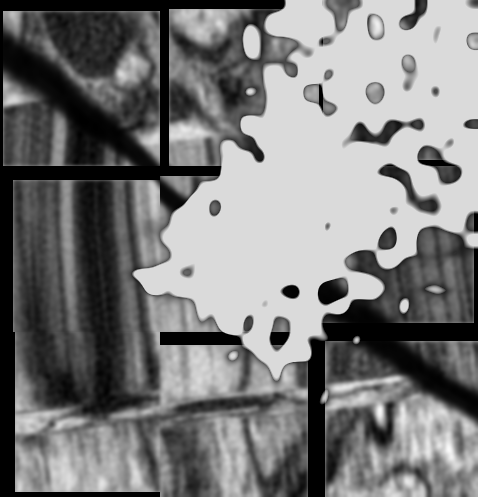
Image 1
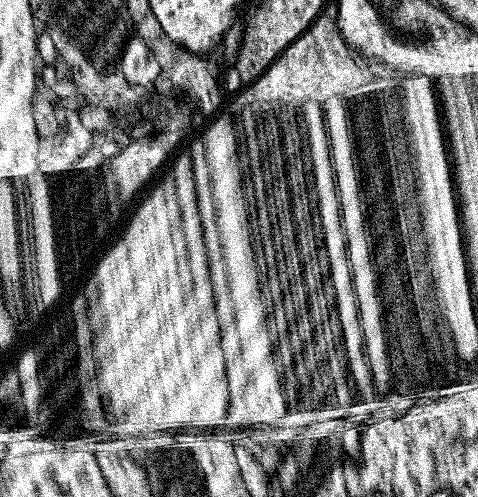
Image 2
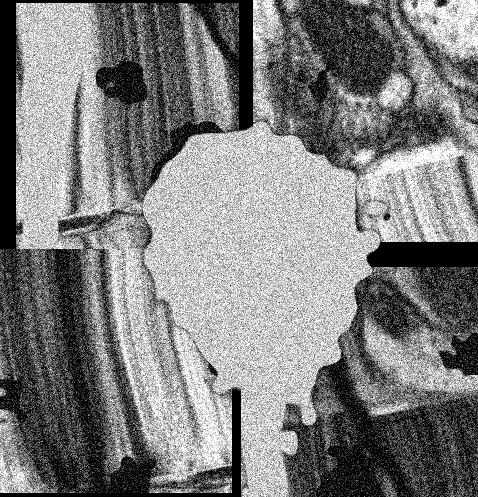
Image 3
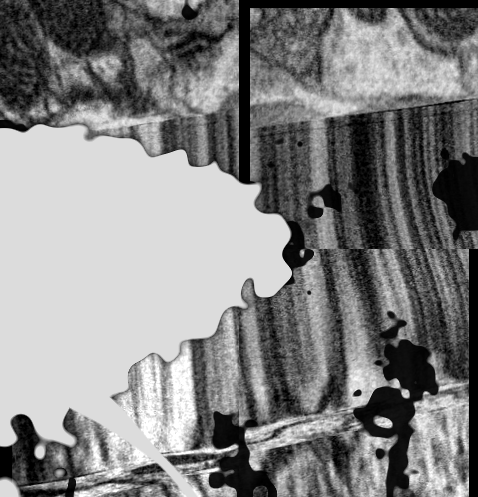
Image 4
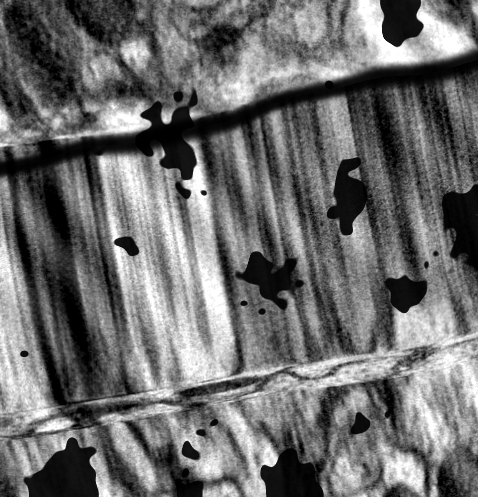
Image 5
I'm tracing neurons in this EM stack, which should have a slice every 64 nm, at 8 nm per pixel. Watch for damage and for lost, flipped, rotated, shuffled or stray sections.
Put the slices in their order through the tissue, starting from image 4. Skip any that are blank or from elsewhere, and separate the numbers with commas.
4, 5, 3, 1, 2

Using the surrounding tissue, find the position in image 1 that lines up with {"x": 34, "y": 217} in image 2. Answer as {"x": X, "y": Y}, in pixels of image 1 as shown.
{"x": 52, "y": 149}

